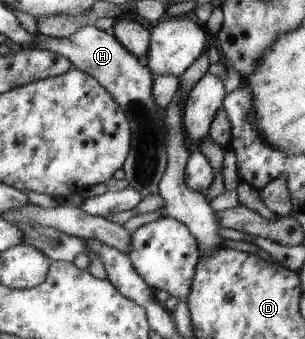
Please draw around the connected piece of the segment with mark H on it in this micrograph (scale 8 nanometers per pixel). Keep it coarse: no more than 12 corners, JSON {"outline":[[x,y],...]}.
{"outline":[[93,25],[34,34],[95,77],[130,118],[125,179],[143,196],[167,172],[168,112],[155,73]]}

